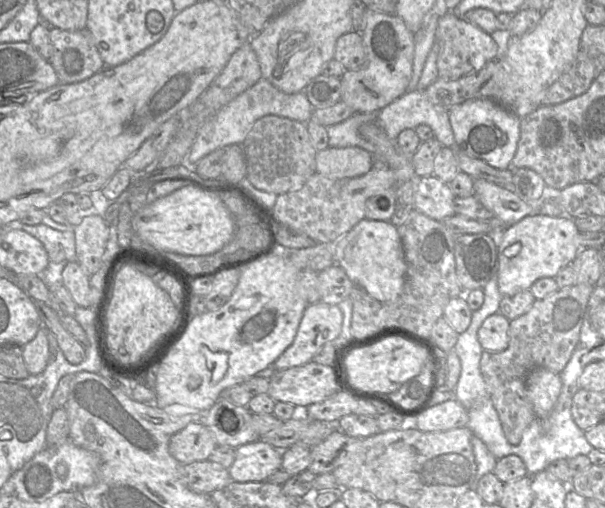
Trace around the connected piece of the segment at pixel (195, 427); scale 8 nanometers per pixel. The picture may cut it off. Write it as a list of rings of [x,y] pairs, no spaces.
[[[193,422],[171,436],[169,452],[180,464],[190,464],[208,460],[217,446],[212,432],[202,422]]]

